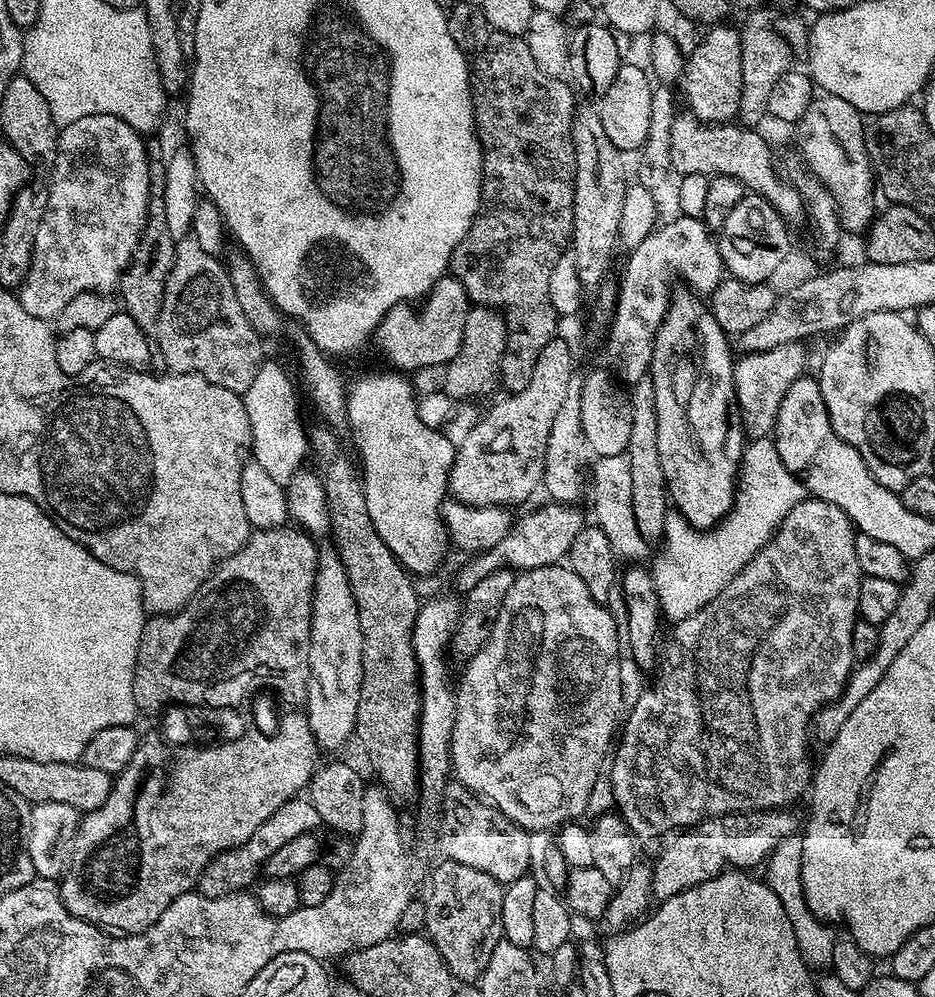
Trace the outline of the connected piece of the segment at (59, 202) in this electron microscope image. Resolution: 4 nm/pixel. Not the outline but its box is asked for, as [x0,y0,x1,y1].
[18,114,153,321]

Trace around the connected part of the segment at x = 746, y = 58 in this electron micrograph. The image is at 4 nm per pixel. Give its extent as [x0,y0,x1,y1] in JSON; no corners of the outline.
[737,6,807,128]

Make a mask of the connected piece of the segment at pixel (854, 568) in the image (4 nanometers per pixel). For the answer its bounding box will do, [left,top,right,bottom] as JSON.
[674,498,862,814]

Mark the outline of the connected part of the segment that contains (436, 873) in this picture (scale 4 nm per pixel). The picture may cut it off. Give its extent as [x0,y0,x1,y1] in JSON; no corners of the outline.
[424,859,505,981]

